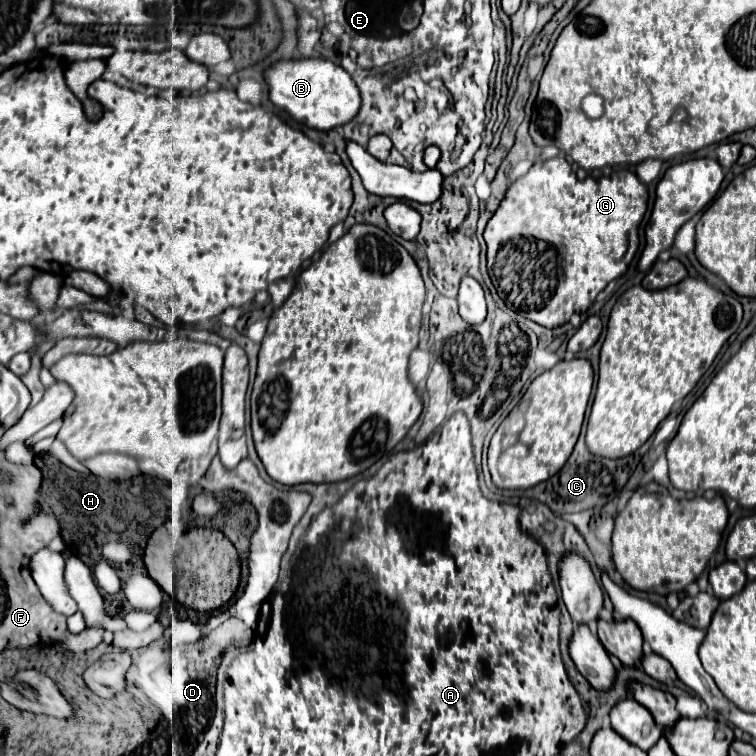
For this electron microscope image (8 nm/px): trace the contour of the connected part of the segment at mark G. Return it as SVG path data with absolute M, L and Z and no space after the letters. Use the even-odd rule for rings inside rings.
M568 160L536 162L526 176L508 188L484 230L488 272L500 298L514 312L546 328L558 328L566 324L572 314L586 312L598 292L626 270L624 254L628 250L628 234L640 226L646 214L646 202L646 184L642 184L632 170L578 172Z

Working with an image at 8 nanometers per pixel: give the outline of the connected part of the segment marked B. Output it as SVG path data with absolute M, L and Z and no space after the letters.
M280 60L266 72L266 80L270 88L270 100L278 108L284 108L298 122L304 122L316 130L334 130L352 122L362 106L360 88L352 76L330 60Z

